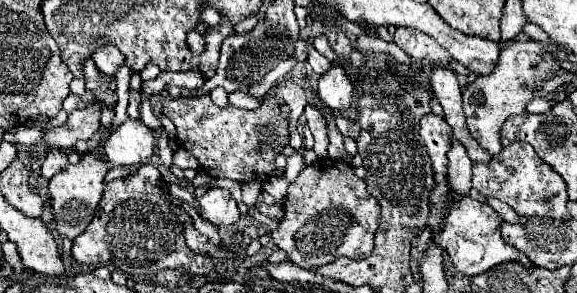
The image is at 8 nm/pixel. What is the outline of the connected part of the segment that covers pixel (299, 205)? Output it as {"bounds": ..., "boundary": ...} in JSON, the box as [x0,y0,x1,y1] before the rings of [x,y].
{"bounds":[271,158,381,268],"boundary":[[[333,158],[319,160],[301,170],[295,182],[289,184],[283,210],[285,210],[285,216],[279,222],[277,230],[273,230],[271,238],[281,250],[289,254],[291,262],[303,268],[319,268],[323,264],[337,260],[339,256],[347,256],[353,260],[361,260],[369,256],[369,252],[373,250],[373,234],[379,228],[379,220],[381,220],[381,206],[367,190],[365,180],[359,180],[355,176],[351,164],[343,160],[333,160]]]}

